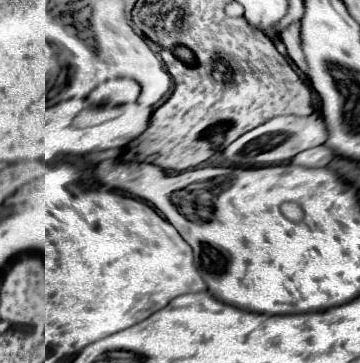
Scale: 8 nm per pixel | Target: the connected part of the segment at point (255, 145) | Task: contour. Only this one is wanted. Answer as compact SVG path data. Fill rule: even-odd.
M313 113L309 117L295 117L295 115L275 117L251 131L243 133L239 139L235 139L231 145L227 145L227 149L223 149L223 161L225 161L225 165L233 165L233 167L277 165L277 163L285 163L285 161L293 159L293 155L297 155L305 149L323 145L325 139L327 139L327 131L325 131L323 117L319 113Z

